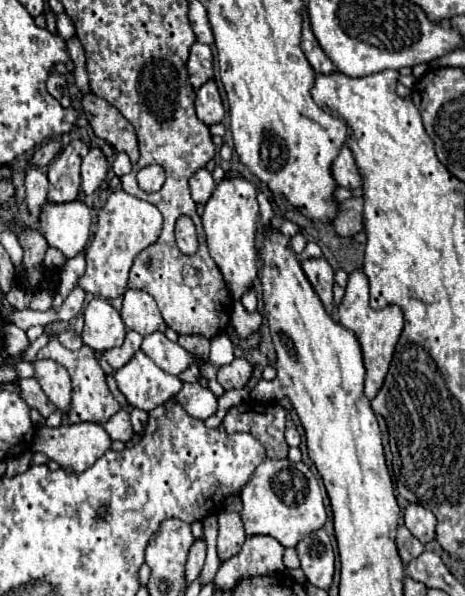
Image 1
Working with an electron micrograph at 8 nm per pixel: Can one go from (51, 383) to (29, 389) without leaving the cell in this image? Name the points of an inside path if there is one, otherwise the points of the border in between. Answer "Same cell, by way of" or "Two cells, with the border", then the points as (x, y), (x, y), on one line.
Two cells, with the border (34, 378), (40, 383), (44, 394), (54, 403), (56, 410)

